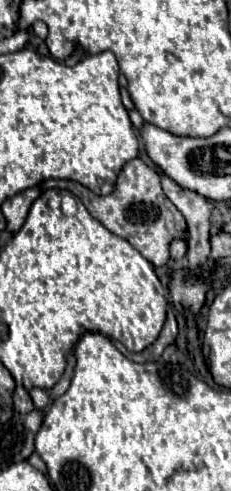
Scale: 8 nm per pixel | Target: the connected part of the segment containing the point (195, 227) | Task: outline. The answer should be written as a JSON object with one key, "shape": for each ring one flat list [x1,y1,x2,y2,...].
{"shape":[[161,176,163,192,165,196,177,206,177,210,185,216,189,224,189,252,187,252,187,266,193,272,199,272,205,268,207,258,211,254,209,244,209,214,211,214,211,202,203,196,197,196,197,192,183,190,181,186,173,184,169,176]]}

